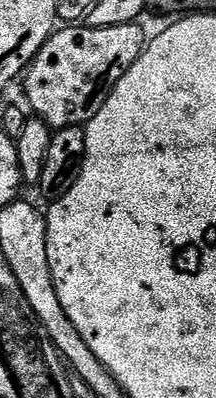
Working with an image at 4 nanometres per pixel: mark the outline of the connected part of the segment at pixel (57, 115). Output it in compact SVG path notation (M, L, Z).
M138 23L112 25L111 27L66 25L55 30L24 72L26 99L31 107L29 110L37 118L43 119L54 131L65 127L82 127L89 123L92 117L96 117L96 113L100 113L104 101L108 101L120 77L124 77L128 68L141 57L142 52L146 50L147 42L148 34L146 35L145 29Z

